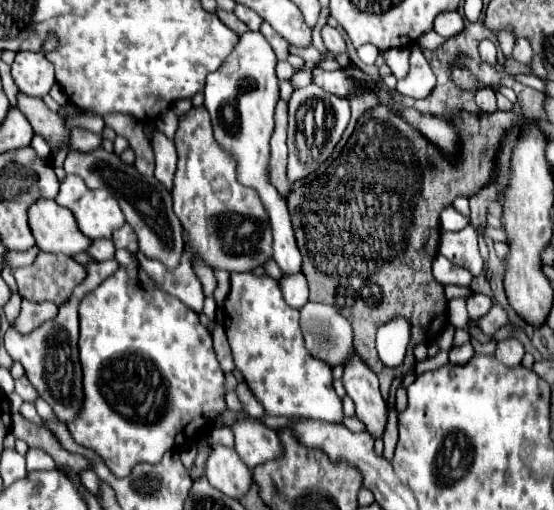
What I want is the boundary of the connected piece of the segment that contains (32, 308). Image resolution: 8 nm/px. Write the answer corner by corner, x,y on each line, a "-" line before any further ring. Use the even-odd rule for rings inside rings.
22,299
22,309
20,309
20,315
16,317
16,321
12,323
12,327
18,331
18,333
28,333
28,331
34,331
40,323
48,321
48,319
54,319
56,317
56,311
58,307
54,303
32,303
28,299

